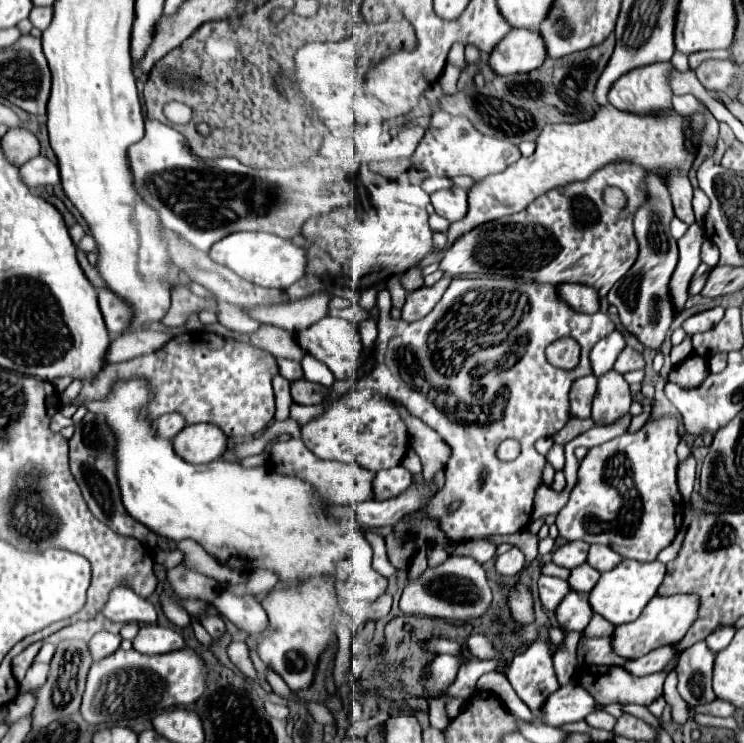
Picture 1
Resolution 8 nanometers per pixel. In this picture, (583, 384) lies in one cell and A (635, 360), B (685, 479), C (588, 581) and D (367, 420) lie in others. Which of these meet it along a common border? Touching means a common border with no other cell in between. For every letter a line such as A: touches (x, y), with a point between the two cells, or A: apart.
A: apart
B: apart
C: apart
D: touches (569, 391)

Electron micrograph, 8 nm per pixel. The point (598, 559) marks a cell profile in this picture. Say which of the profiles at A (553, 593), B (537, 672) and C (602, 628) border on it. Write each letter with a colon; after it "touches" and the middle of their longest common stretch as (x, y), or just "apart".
A: apart
B: apart
C: apart

